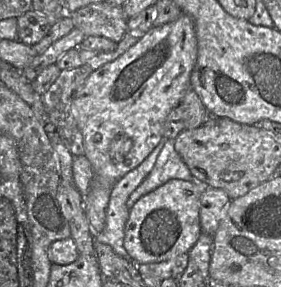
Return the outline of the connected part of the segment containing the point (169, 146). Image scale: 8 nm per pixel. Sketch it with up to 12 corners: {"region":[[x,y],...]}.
{"region":[[165,139],[156,162],[130,195],[131,208],[142,196],[172,179],[193,175]]}

